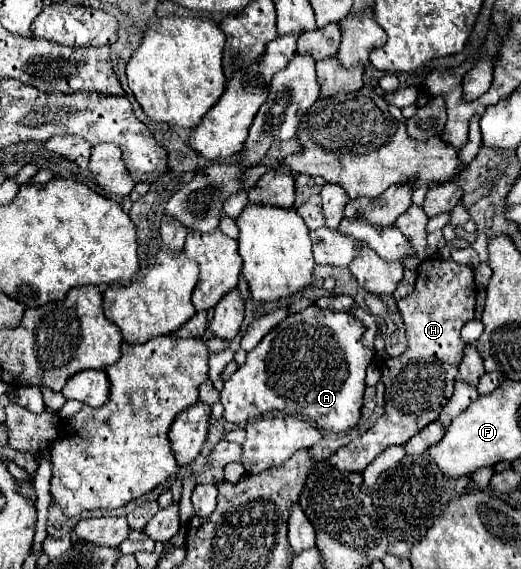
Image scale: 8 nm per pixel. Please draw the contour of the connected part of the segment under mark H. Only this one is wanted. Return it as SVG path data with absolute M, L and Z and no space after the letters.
M443 258L423 260L417 268L415 290L397 304L407 328L409 348L403 356L387 358L381 366L381 380L387 388L385 414L369 432L339 448L329 458L329 462L341 472L361 474L387 446L407 444L411 436L439 418L441 408L453 394L455 376L459 372L457 364L465 348L459 332L469 320L473 320L475 312L473 268Z

